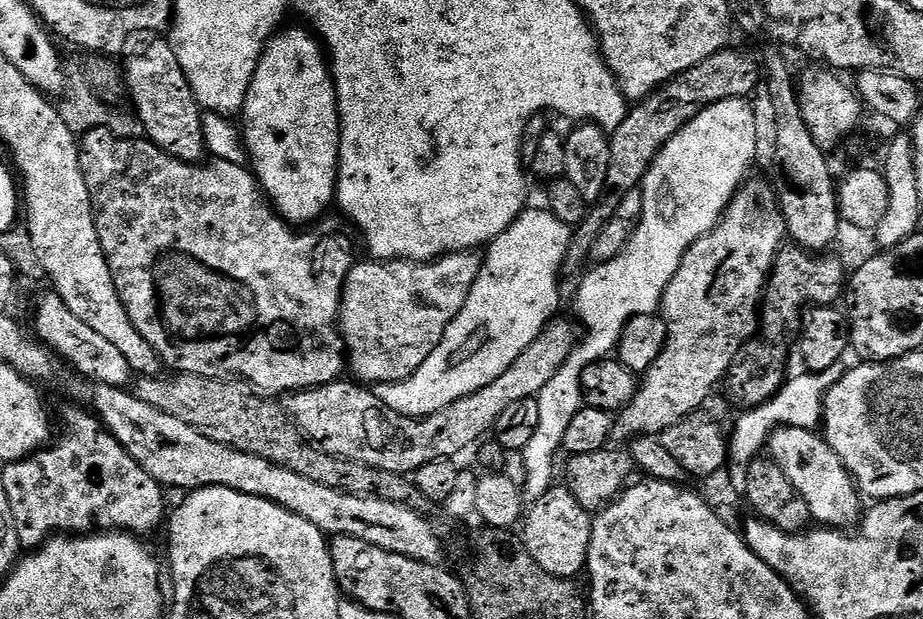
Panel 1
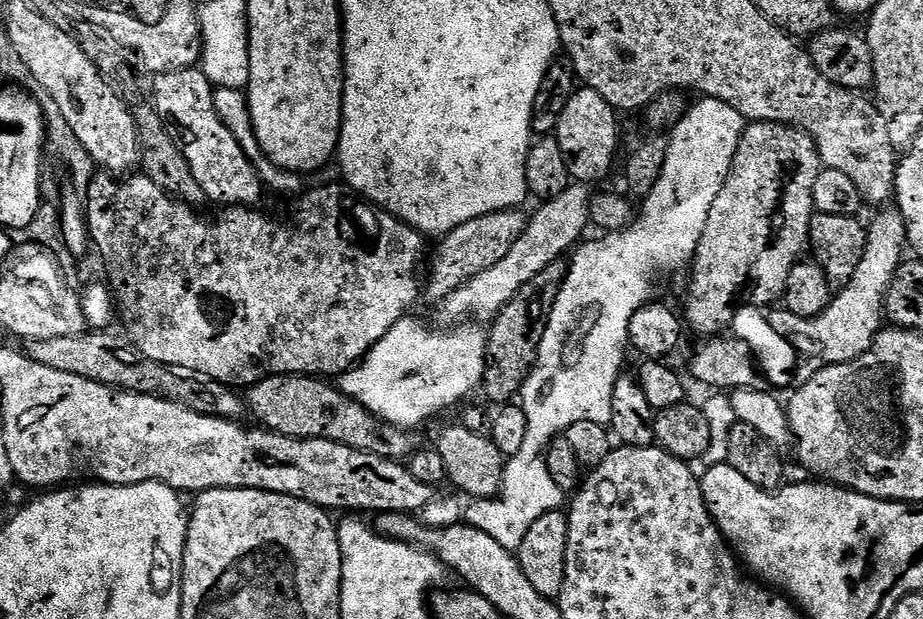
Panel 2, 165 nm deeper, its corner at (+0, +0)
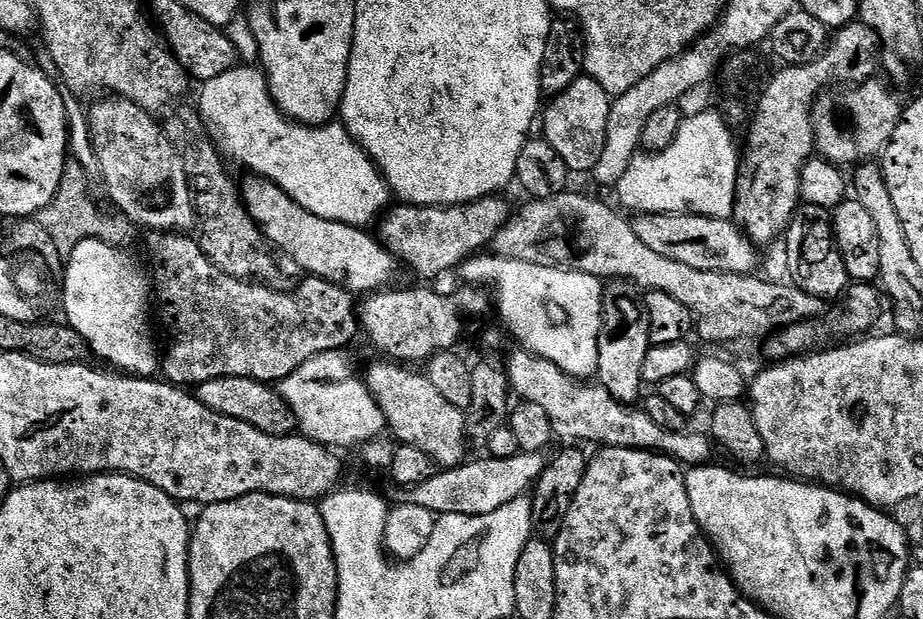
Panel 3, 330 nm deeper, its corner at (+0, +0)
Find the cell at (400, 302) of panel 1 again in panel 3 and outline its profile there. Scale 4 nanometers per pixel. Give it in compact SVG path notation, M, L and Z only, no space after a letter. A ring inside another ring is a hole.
M565 190L557 196L529 199L520 209L508 217L506 226L498 230L492 239L490 248L495 255L507 260L530 262L536 266L563 268L570 272L590 274L601 282L629 281L637 289L670 294L670 298L680 302L692 315L692 327L695 335L709 340L712 344L736 344L739 340L767 341L768 337L788 328L792 324L801 324L803 320L816 320L826 308L825 301L806 294L791 283L771 284L768 280L759 280L759 275L739 276L738 274L718 274L706 270L693 270L683 262L670 262L670 258L658 254L646 247L646 242L634 234L629 217L623 211L615 212L608 204L595 200L592 196L583 196L580 192Z

